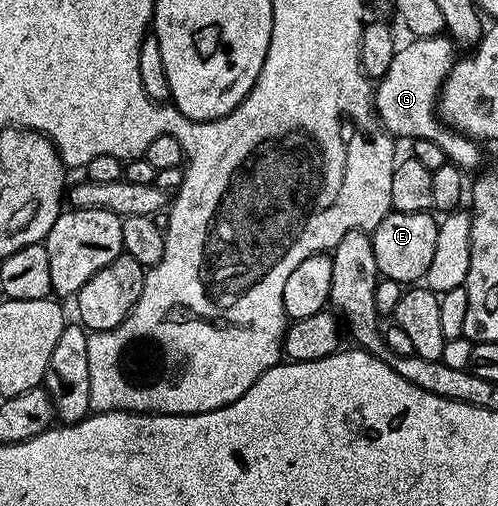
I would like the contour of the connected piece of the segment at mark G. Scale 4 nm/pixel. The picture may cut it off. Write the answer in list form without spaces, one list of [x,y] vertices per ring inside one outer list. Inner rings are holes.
[[[442,34],[431,38],[416,38],[402,43],[397,49],[395,58],[391,62],[391,70],[383,74],[381,80],[375,84],[375,107],[377,119],[386,132],[394,138],[406,136],[409,142],[415,140],[430,140],[435,146],[443,149],[446,161],[457,165],[462,170],[477,170],[482,167],[481,148],[478,141],[468,137],[464,132],[441,123],[437,115],[437,97],[441,94],[441,87],[449,71],[455,63],[455,45],[448,35]]]

